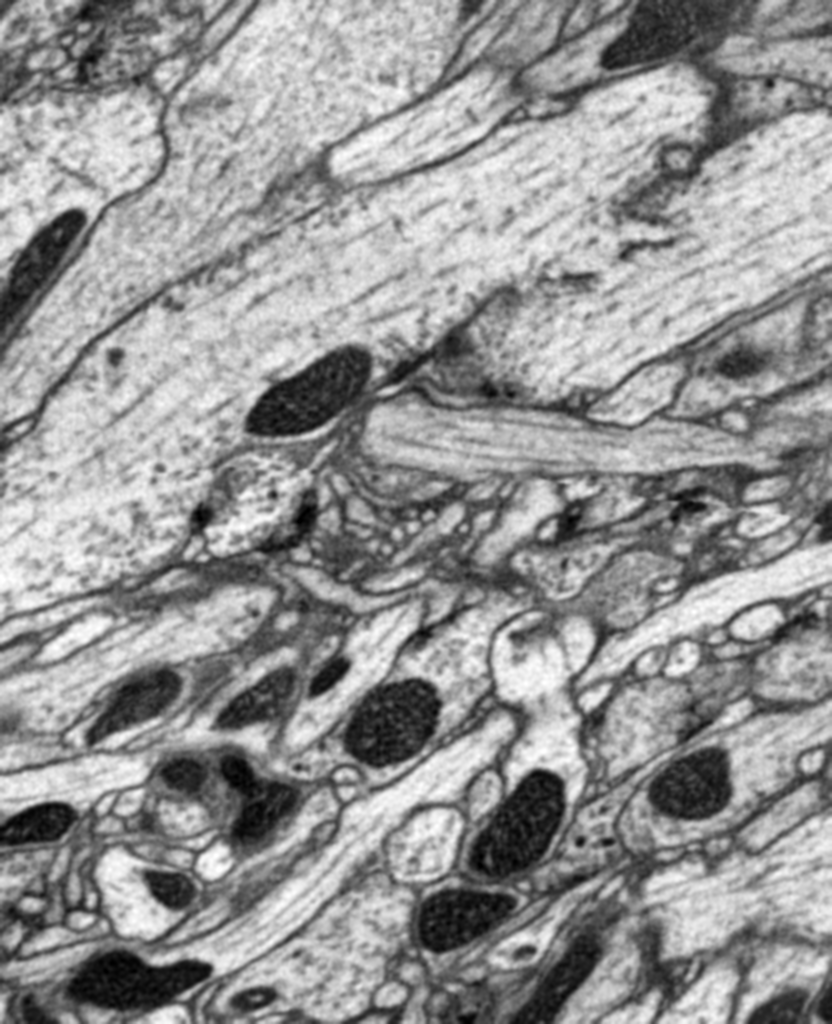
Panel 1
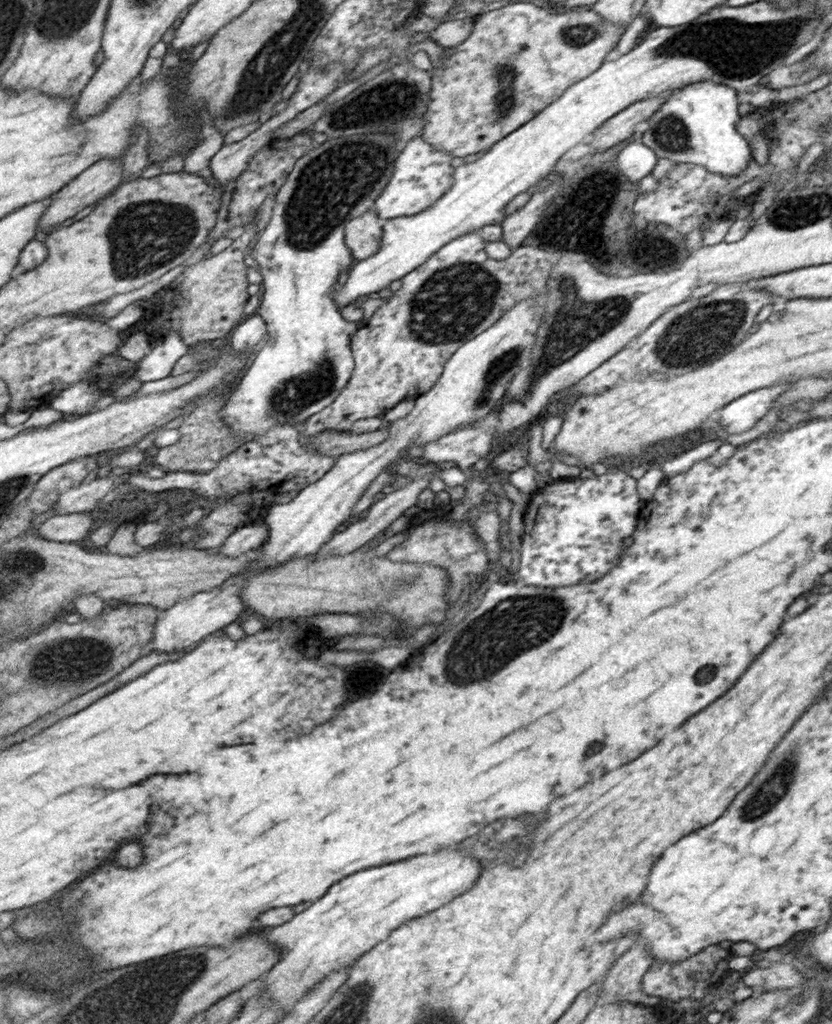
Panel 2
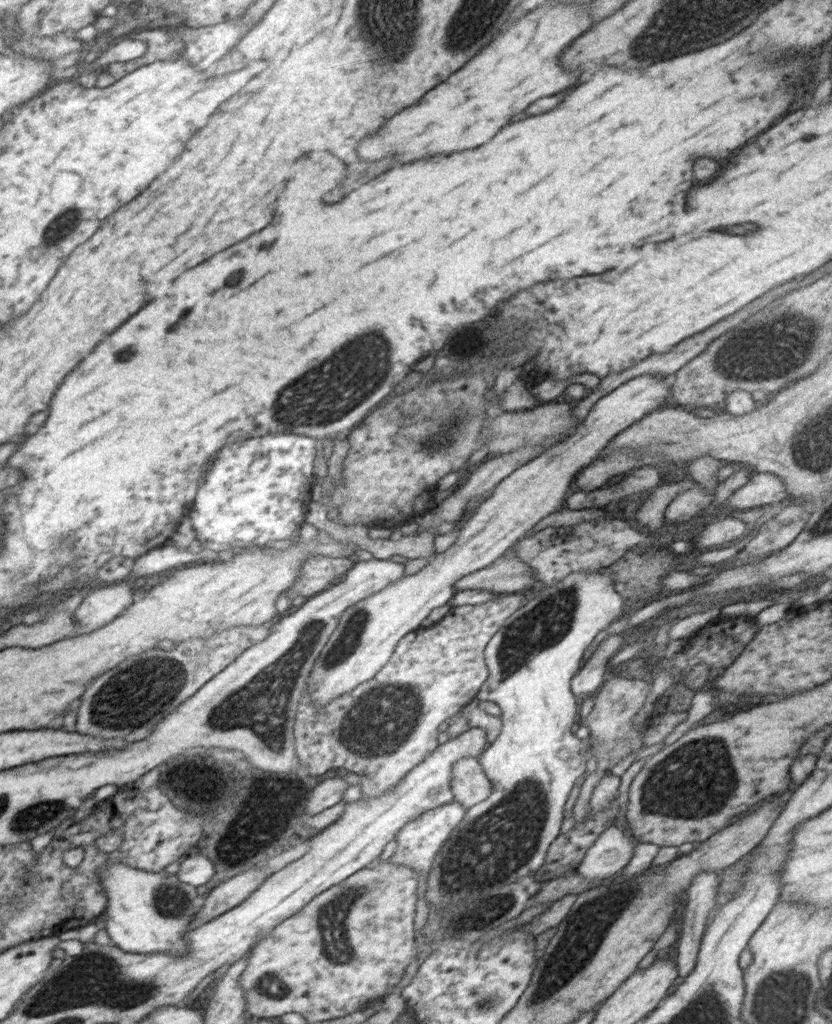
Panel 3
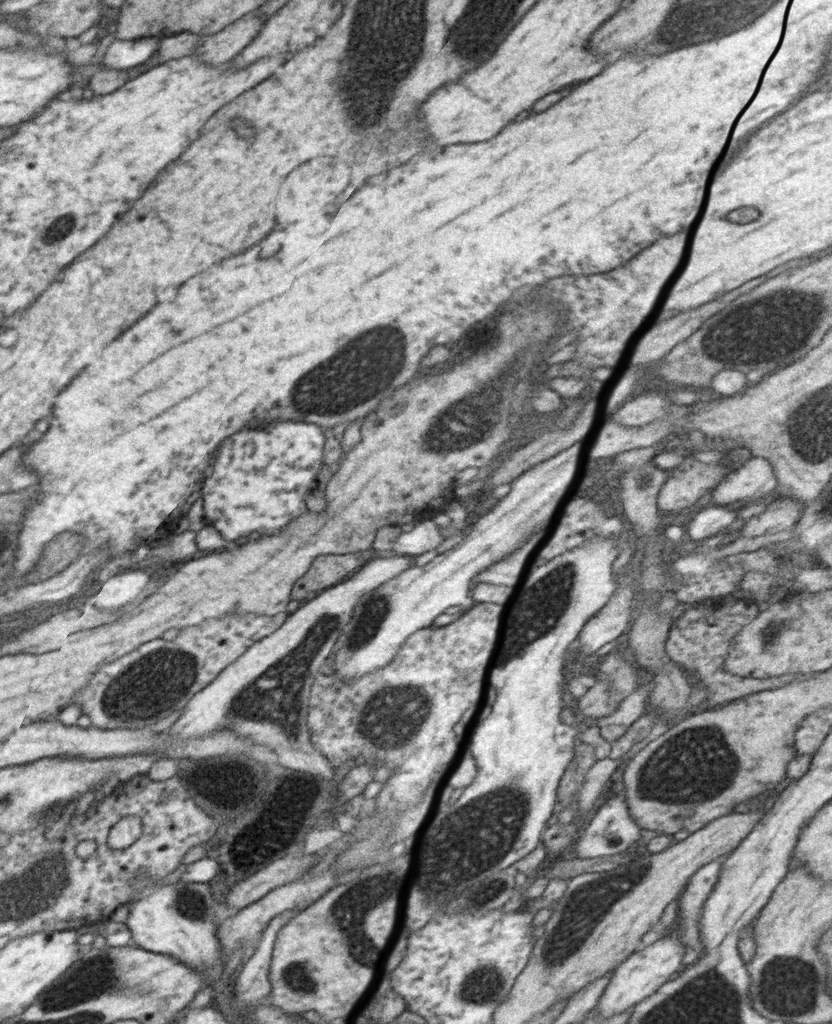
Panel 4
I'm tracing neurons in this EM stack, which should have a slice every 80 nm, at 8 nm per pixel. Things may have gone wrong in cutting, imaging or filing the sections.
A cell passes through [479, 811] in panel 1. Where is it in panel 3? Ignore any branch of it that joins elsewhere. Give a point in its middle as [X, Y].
[470, 787]

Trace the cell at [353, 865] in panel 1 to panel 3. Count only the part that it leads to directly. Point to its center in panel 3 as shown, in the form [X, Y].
[105, 985]

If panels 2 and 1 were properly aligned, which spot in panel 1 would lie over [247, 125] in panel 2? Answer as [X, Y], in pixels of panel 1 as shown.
[600, 897]

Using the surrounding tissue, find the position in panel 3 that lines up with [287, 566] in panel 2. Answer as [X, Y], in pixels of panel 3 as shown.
[544, 456]

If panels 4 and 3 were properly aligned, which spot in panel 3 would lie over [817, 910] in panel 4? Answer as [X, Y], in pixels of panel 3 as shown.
[818, 920]

